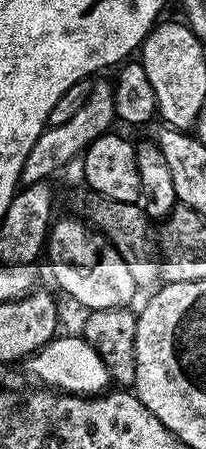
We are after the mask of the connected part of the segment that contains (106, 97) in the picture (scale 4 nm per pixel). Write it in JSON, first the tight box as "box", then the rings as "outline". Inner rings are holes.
{"box":[21,81,117,186],"outline":[[[112,81],[93,82],[93,91],[91,96],[87,96],[87,104],[79,108],[79,112],[67,124],[58,126],[49,126],[31,144],[31,152],[27,152],[27,160],[21,169],[21,182],[30,186],[36,182],[43,182],[52,179],[52,174],[56,170],[61,170],[68,164],[72,158],[80,159],[85,153],[85,149],[94,142],[99,136],[110,133],[114,129],[113,122],[117,118],[115,112],[115,92],[113,91],[114,83]]]}

